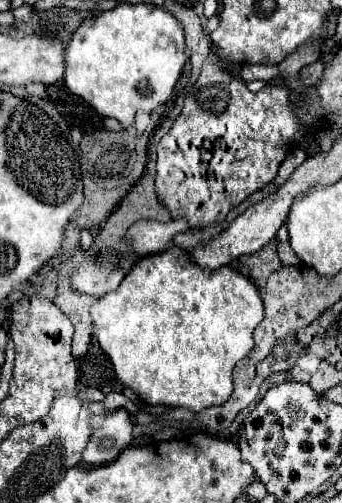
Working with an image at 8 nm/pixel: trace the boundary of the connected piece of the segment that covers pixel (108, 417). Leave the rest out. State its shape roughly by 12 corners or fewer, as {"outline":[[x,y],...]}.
{"outline":[[127,410],[93,416],[87,464],[113,462],[131,442]]}

